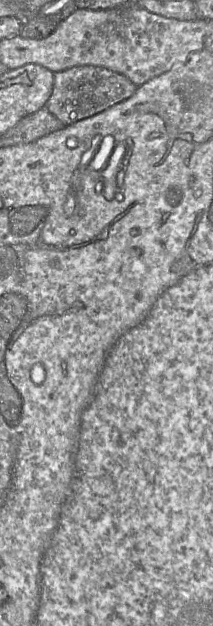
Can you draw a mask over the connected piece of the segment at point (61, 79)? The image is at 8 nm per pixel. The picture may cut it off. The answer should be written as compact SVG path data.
M76 66L54 73L52 93L46 109L64 125L101 113L113 105L131 97L137 89L124 75L97 66Z

